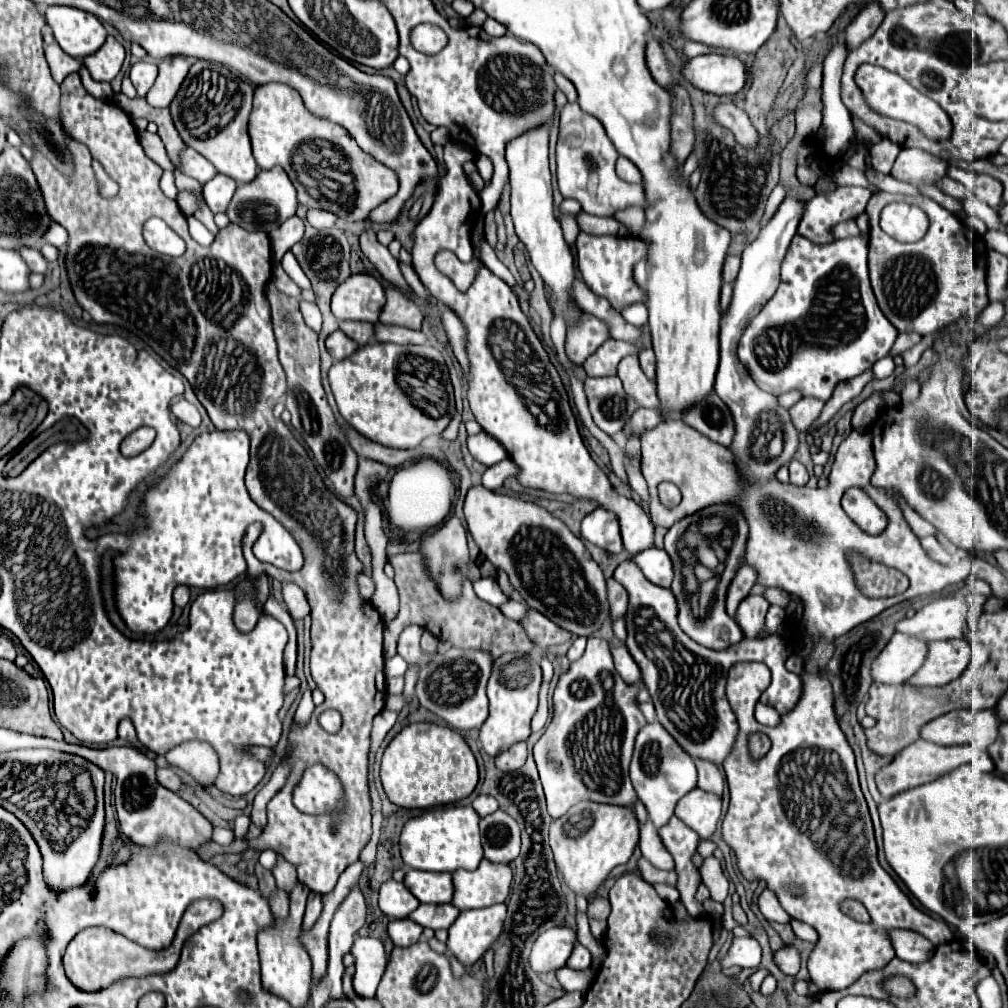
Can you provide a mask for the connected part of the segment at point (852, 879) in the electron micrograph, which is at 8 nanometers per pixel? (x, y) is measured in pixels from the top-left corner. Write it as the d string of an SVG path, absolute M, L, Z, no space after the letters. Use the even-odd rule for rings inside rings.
M741 664L731 666L727 674L725 692L739 722L739 738L735 740L735 750L731 750L731 758L723 762L727 784L731 790L731 804L727 816L723 818L721 834L723 840L729 844L729 848L735 852L737 868L745 880L749 882L763 880L767 888L775 892L783 910L791 918L815 926L815 930L819 932L819 944L815 944L807 968L811 980L823 992L831 992L851 986L863 972L871 968L883 968L893 958L889 930L903 930L903 928L913 930L925 936L927 940L935 942L937 946L953 940L953 932L943 920L933 918L915 908L913 902L897 886L897 882L881 868L877 860L873 822L857 780L855 756L833 712L831 684L827 676L821 672L803 672L801 678L803 678L803 698L799 698L799 706L783 714L781 722L775 728L769 728L753 718L755 700L751 700L751 692L743 694ZM751 732L763 732L771 738L771 750L757 762L751 760L747 754L747 736ZM789 882L795 882L801 888L805 888L805 896L803 898L789 896L789 892L785 890ZM845 898L855 898L863 902L863 906L871 916L871 922L855 922L853 918L845 916L839 910L839 904Z

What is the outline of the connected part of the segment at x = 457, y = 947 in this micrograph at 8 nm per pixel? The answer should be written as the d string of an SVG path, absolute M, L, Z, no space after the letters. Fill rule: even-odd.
M505 904L461 912L449 928L449 938L445 942L447 952L463 966L475 964L499 938L506 915Z

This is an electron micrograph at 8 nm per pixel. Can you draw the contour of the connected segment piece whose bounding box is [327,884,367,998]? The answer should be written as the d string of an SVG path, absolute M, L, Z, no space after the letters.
M355 884L351 892L345 896L345 900L339 904L339 908L333 914L331 928L329 928L329 966L327 966L327 978L331 982L331 998L343 998L341 990L341 974L345 970L341 958L349 952L351 942L355 940L355 934L365 924L367 908L365 898Z

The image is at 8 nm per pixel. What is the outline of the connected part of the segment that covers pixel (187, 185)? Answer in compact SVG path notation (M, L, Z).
M181 172L175 174L175 184L177 184L177 190L199 190L201 188L199 182L195 182L189 176L183 176Z

